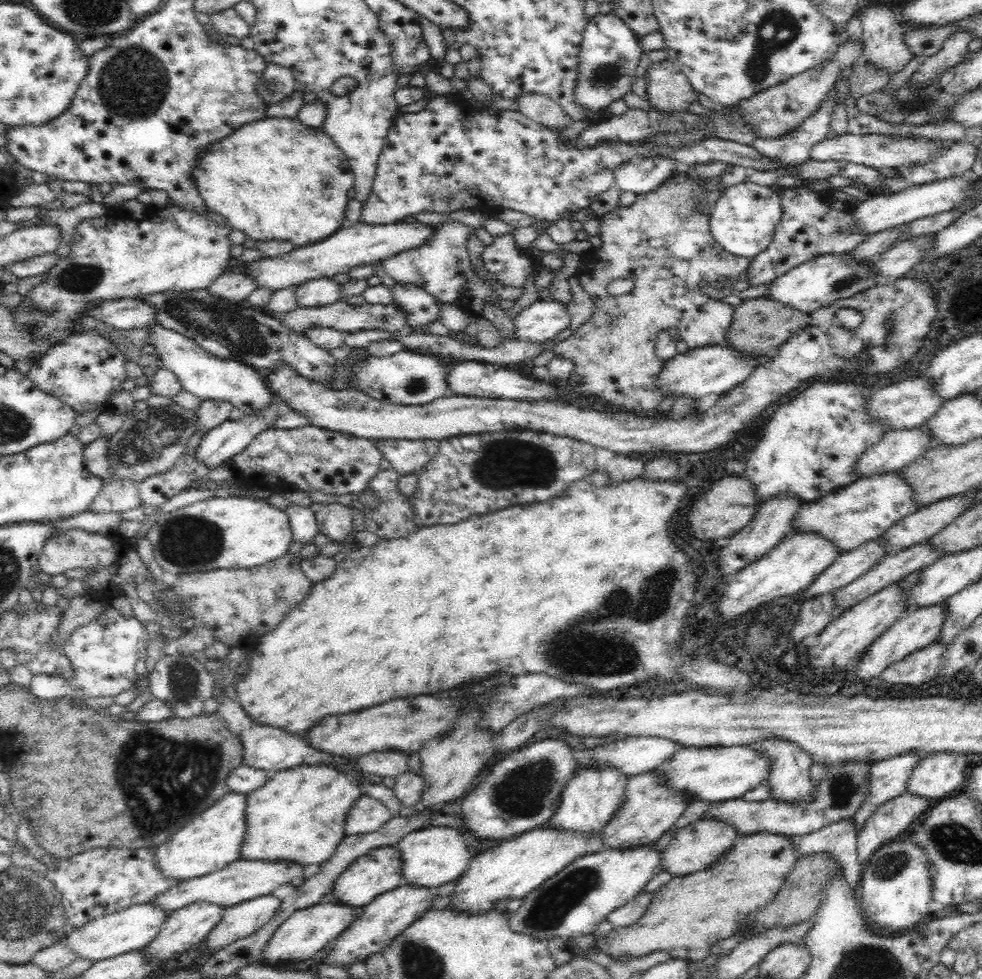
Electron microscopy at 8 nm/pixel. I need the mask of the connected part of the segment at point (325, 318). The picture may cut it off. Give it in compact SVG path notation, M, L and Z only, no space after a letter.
M345 300L329 304L320 308L300 307L293 311L281 314L278 316L280 322L284 326L294 329L294 331L303 334L303 330L310 325L317 327L328 327L339 330L340 332L350 332L355 330L385 330L386 332L402 332L407 331L408 326L408 311L404 311L402 307L396 303L390 304L370 304L362 303L361 305L353 305Z

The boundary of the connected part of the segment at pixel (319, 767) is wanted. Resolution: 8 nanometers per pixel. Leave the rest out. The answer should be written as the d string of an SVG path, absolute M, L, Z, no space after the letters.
M356 758L344 759L341 763L298 765L270 773L268 782L247 794L247 826L240 858L269 861L286 859L304 866L328 860L345 837L348 811L364 795L362 778L364 774L358 769Z

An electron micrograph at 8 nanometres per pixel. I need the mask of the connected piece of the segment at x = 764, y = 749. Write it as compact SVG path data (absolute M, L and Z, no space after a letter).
M771 736L751 742L754 750L764 753L772 761L772 772L768 781L771 796L784 801L809 799L814 782L808 777L812 757L796 742Z

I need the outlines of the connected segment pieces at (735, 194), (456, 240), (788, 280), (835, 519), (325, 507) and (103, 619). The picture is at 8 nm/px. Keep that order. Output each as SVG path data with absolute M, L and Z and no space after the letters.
M746 181L730 185L723 191L714 210L711 211L709 223L713 237L726 252L752 260L770 246L781 215L782 206L778 189Z
M459 222L442 223L436 228L434 238L414 250L406 250L403 253L381 261L384 272L394 278L400 284L412 284L424 289L438 302L454 303L459 293L459 288L465 285L466 278L470 274L470 260L466 249L469 231L475 232L476 228L464 226Z
M847 252L826 253L815 256L784 274L776 277L771 284L768 297L796 309L811 313L813 310L826 306L840 298L850 298L852 295L864 292L878 284L885 284L887 279L874 271L874 256L872 259L852 259Z
M900 472L872 474L872 476L868 477L858 477L853 483L840 487L816 501L804 503L792 522L792 530L794 532L820 534L830 540L837 548L842 549L842 552L846 552L864 545L864 542L868 542L872 538L882 537L896 522L916 512L919 507L918 503L916 503L916 497L914 497L914 489L901 476Z
M313 503L310 507L316 515L318 529L331 542L345 544L346 538L352 533L351 507L342 503Z
M108 602L105 609L82 626L77 626L63 644L63 652L70 661L68 676L48 673L35 674L31 679L29 690L40 700L72 697L100 698L100 696L118 696L128 690L137 679L135 666L144 657L145 649L150 642L148 628L135 615L124 616Z

